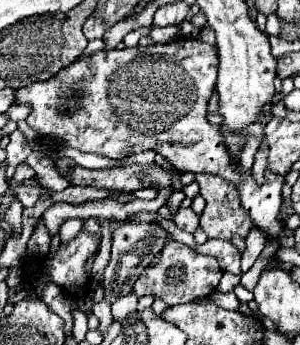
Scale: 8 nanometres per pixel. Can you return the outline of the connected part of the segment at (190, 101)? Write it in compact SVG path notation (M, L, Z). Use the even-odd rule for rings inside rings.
M180 37L176 41L170 41L170 43L158 43L158 45L152 45L152 47L132 47L132 49L114 49L114 51L98 51L94 53L92 57L80 57L78 61L74 61L70 67L58 71L58 75L54 75L54 79L48 79L44 83L32 83L30 87L20 87L16 89L16 103L30 103L32 105L32 113L28 115L28 125L36 131L40 131L42 135L48 135L48 137L56 137L60 139L66 147L72 147L72 149L78 149L78 151L84 151L84 153L96 153L96 155L102 155L102 157L110 157L110 159L122 159L122 157L128 157L128 155L134 155L134 153L142 153L142 151L154 151L154 153L160 153L162 157L166 157L174 167L178 167L180 173L184 171L190 171L190 173L214 173L214 175L224 175L224 179L232 181L238 191L240 191L240 201L242 201L242 207L250 213L254 225L258 225L266 237L272 237L272 239L278 239L280 237L280 231L282 231L282 225L278 221L278 211L280 211L280 205L282 205L282 185L284 185L284 177L282 175L274 175L270 171L266 171L266 183L264 185L258 185L254 183L254 177L252 173L246 175L244 183L242 181L242 166L236 159L234 159L228 149L224 145L224 136L218 127L210 125L208 119L206 119L206 103L212 95L212 89L216 87L216 75L218 75L218 53L216 53L216 47L210 47L208 43L202 43L200 39L186 39L186 37ZM69 95L78 95L80 97L80 103L78 103L78 111L76 113L68 113L68 102L67 106L64 105L64 100Z

